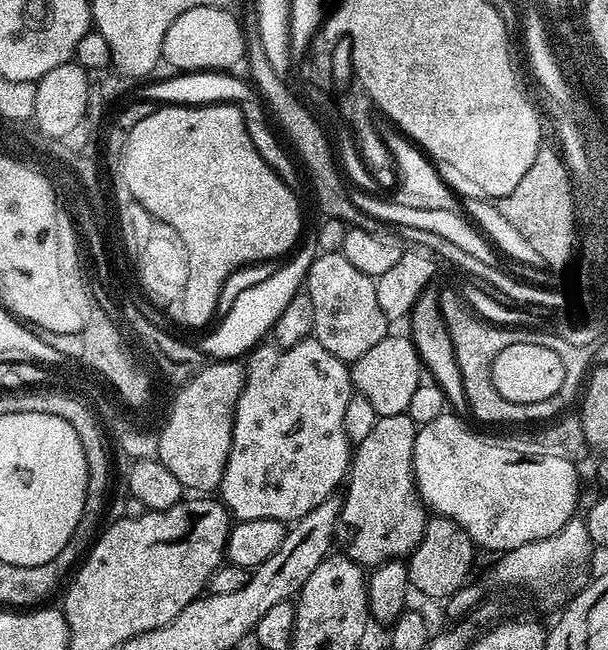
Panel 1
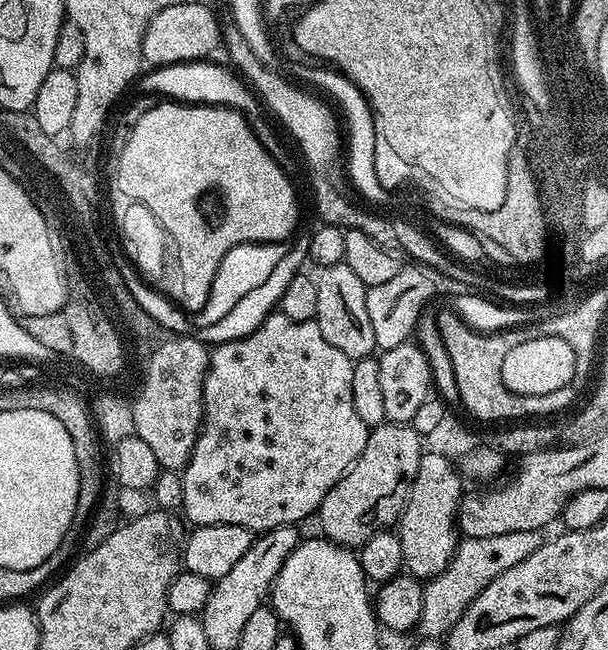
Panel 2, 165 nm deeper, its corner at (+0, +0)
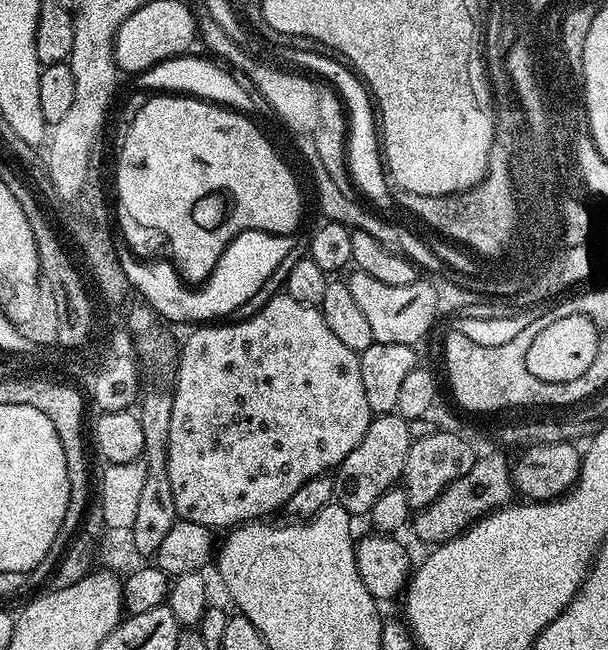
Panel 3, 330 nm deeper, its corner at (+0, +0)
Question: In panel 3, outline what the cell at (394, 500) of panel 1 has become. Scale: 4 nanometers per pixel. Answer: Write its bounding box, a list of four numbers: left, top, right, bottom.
[334,414,412,518]

